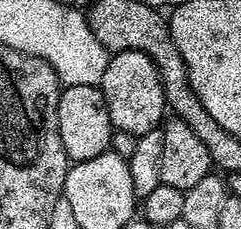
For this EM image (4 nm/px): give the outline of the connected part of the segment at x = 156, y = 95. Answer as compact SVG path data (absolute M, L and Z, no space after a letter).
M117 51L111 57L108 68L104 68L100 89L106 98L110 124L115 130L139 135L159 129L168 110L166 93L162 87L162 78L158 75L158 66L144 51Z

